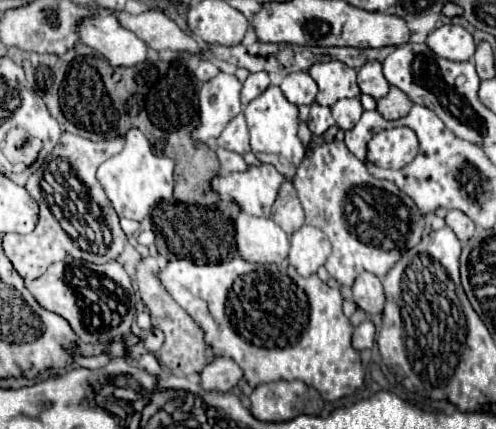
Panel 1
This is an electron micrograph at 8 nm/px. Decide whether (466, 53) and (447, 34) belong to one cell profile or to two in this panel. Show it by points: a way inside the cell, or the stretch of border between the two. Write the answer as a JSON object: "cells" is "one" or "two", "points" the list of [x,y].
{"cells":"one","points":[[458,43]]}

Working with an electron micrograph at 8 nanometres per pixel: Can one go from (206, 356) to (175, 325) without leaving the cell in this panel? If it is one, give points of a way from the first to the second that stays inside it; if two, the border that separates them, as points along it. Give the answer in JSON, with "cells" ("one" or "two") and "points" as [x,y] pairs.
{"cells":"one","points":[[193,341]]}

